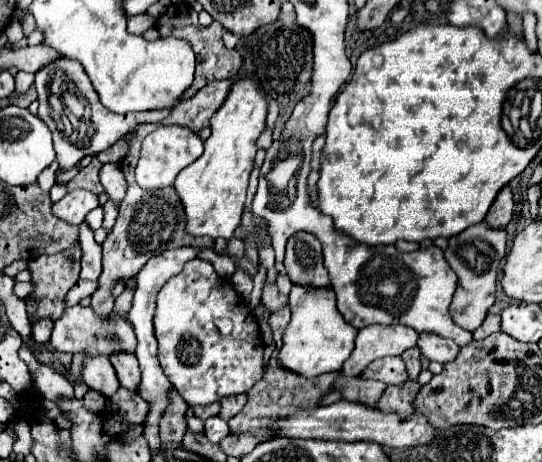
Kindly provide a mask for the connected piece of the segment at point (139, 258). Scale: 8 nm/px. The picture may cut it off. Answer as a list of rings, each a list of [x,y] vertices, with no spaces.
[[[149,124],[139,126],[139,128],[135,130],[133,138],[129,140],[129,150],[127,150],[127,154],[125,154],[125,158],[123,158],[123,164],[121,164],[123,174],[125,174],[125,180],[127,180],[127,192],[125,192],[125,198],[121,200],[121,208],[119,208],[117,222],[115,222],[111,234],[107,236],[107,240],[103,242],[103,274],[101,274],[101,278],[99,278],[99,290],[91,296],[93,312],[97,312],[97,316],[101,316],[101,318],[109,316],[111,310],[113,310],[113,302],[115,302],[115,298],[111,296],[113,280],[117,280],[117,278],[133,278],[133,276],[147,264],[149,258],[153,258],[153,256],[157,256],[157,254],[161,254],[161,252],[165,252],[165,250],[169,250],[169,248],[181,248],[181,246],[213,248],[213,246],[215,246],[215,240],[213,240],[213,238],[207,238],[207,236],[195,238],[195,236],[189,236],[189,234],[185,232],[185,210],[183,210],[183,204],[181,204],[181,200],[179,200],[179,196],[177,196],[177,192],[175,192],[173,186],[149,194],[149,192],[141,190],[139,184],[135,182],[135,164],[137,164],[139,146],[141,146],[141,144],[139,144],[139,132],[143,132],[143,128],[147,128],[147,126],[149,126]]]

